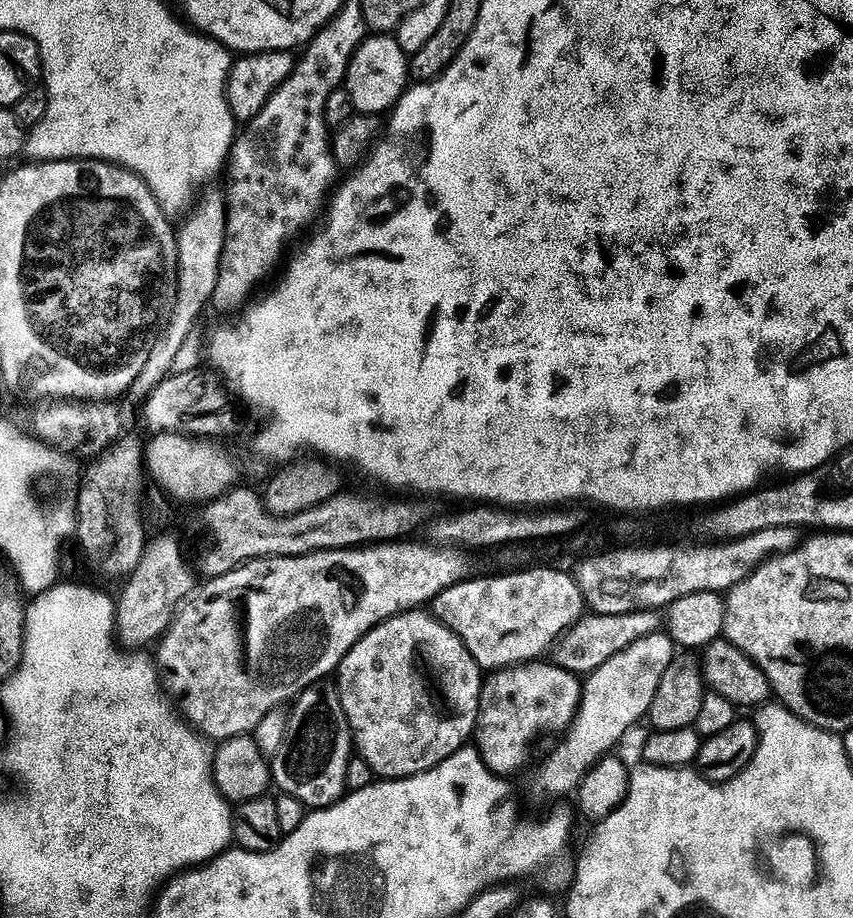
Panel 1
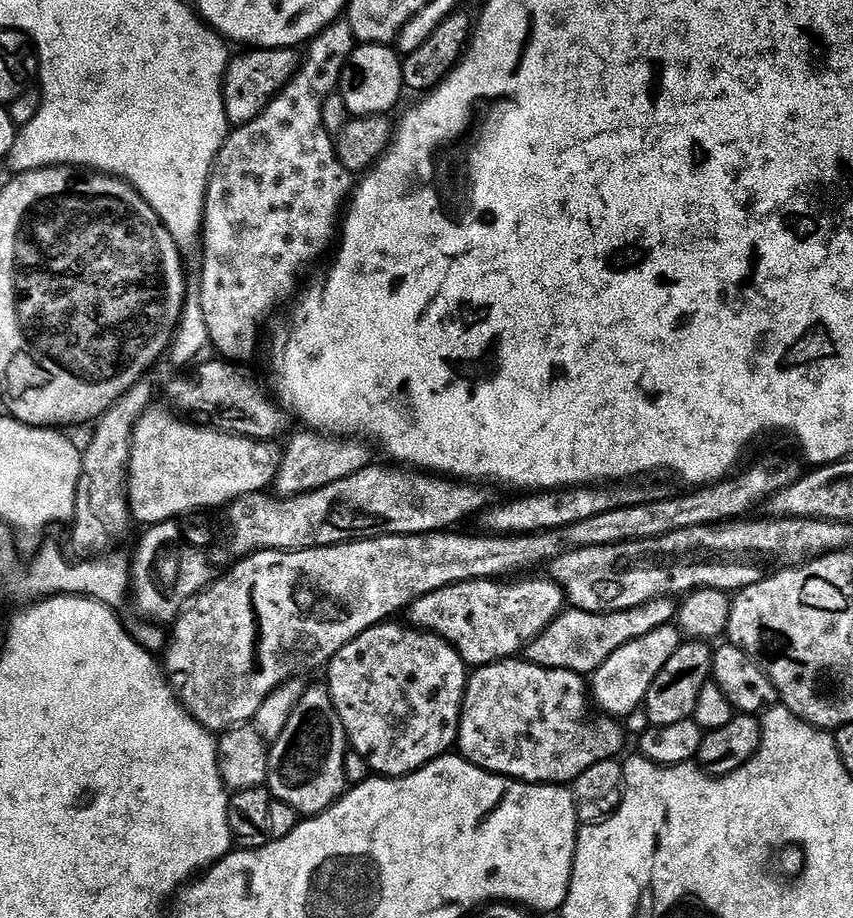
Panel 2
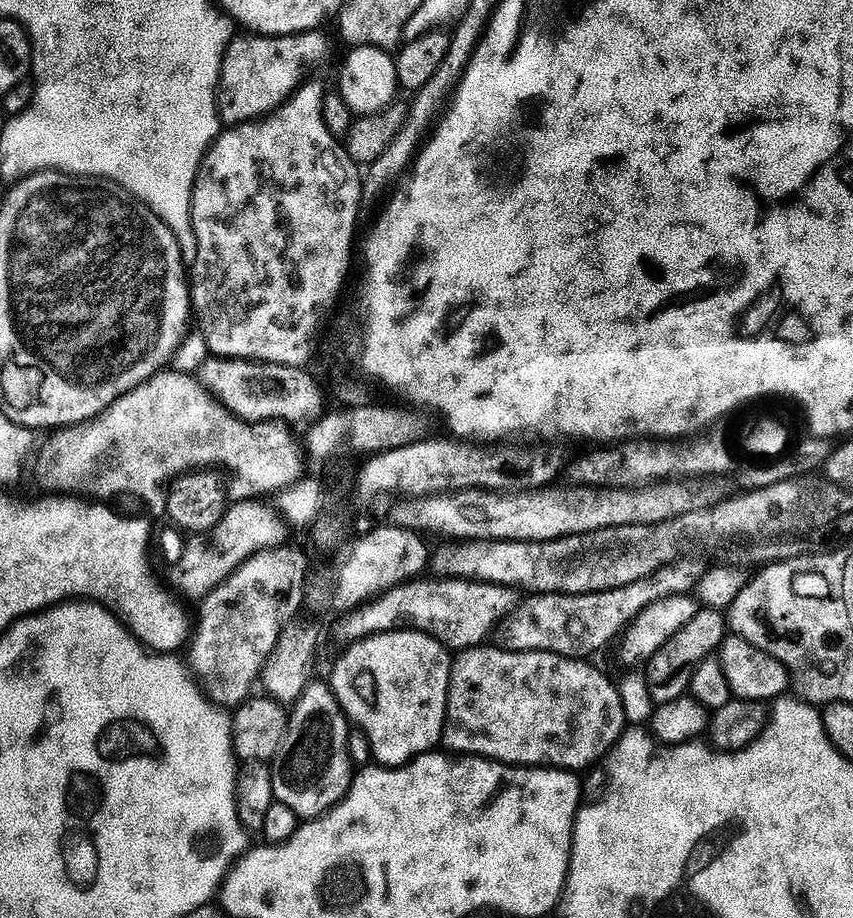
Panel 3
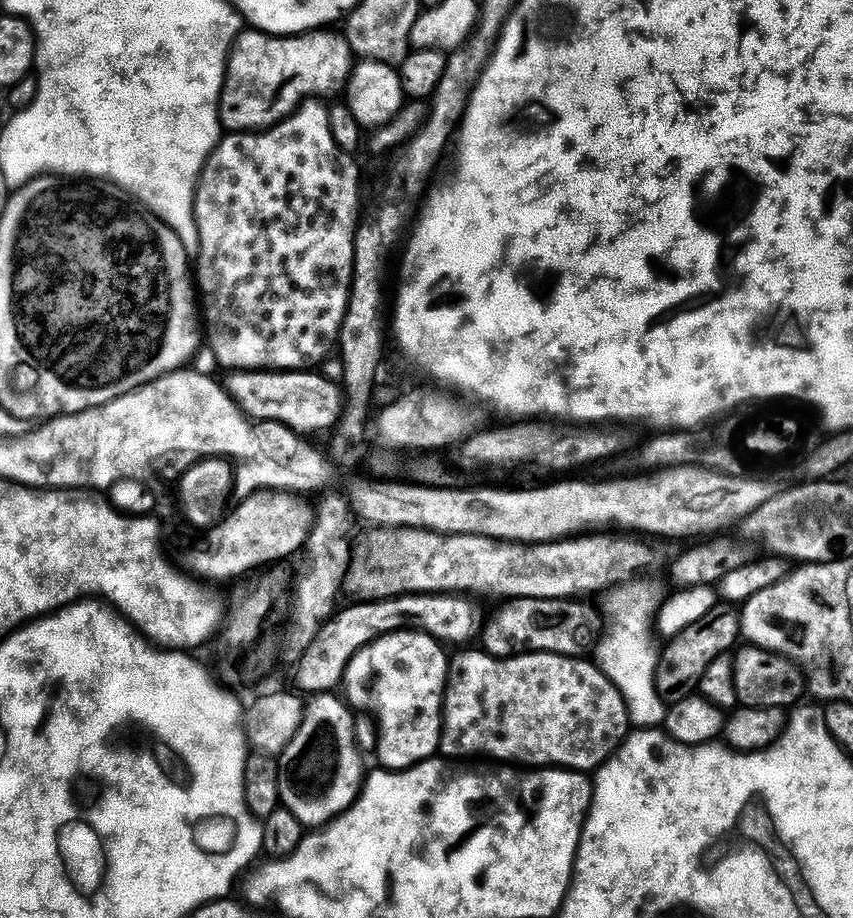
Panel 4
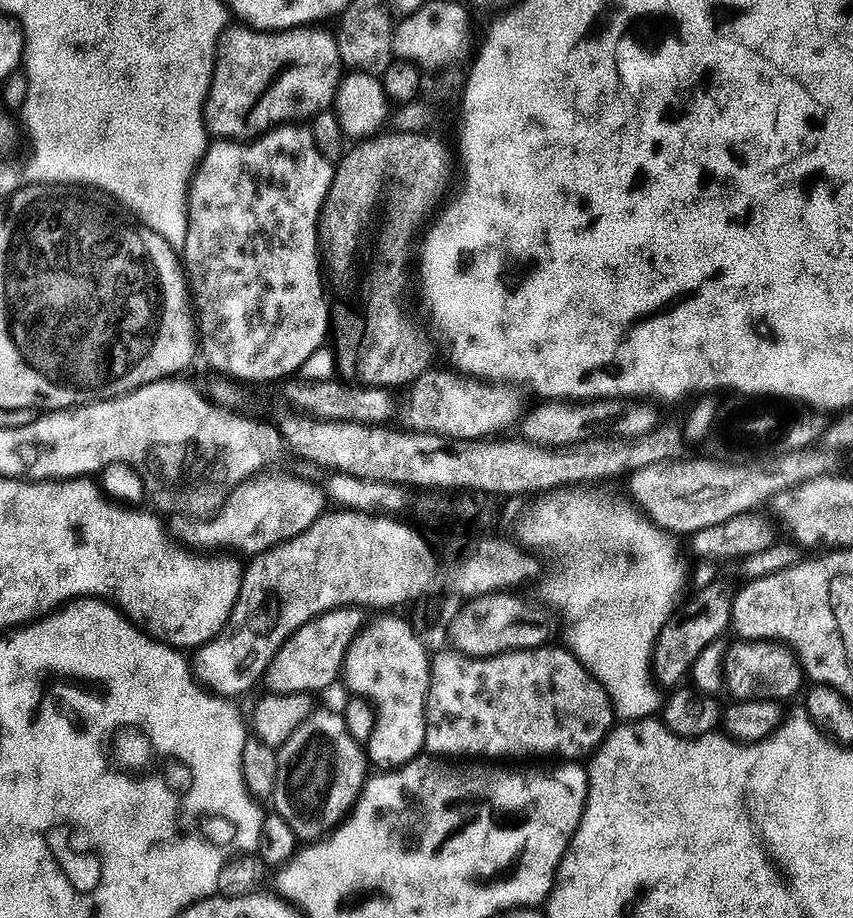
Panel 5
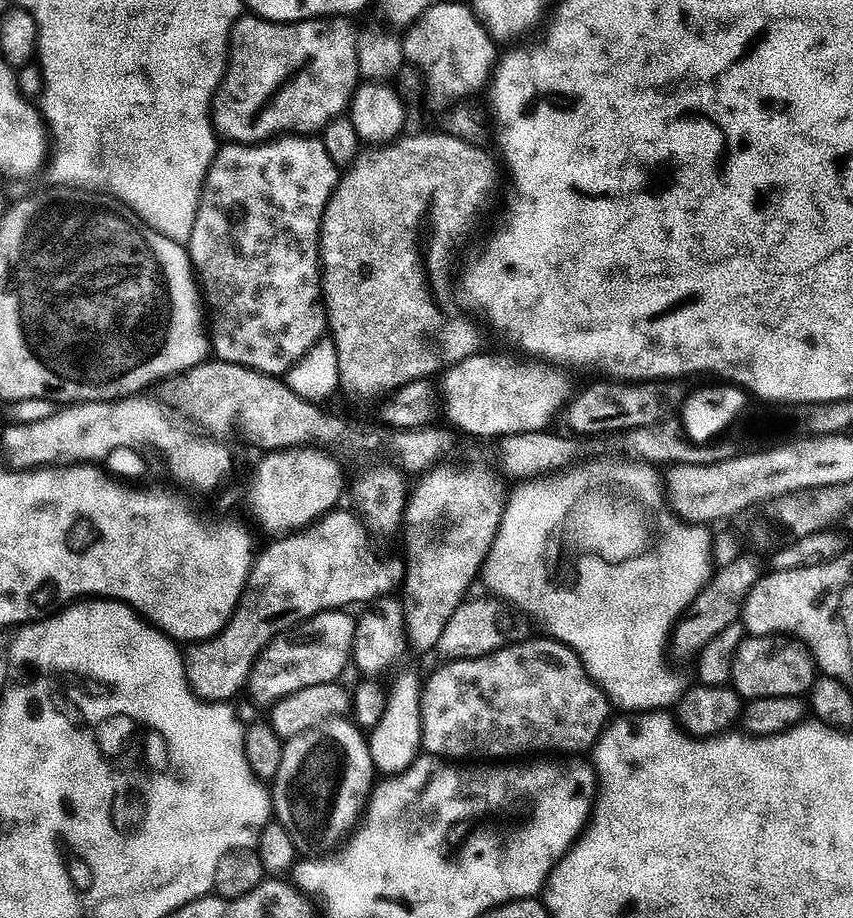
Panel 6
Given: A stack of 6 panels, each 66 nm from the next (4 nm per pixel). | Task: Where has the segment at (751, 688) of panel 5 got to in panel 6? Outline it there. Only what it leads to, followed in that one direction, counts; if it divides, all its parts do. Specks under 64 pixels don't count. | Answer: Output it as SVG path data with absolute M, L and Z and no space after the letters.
M749 635L738 646L731 687L736 689L744 702L758 698L804 698L811 693L817 679L816 661L799 640L782 636Z

